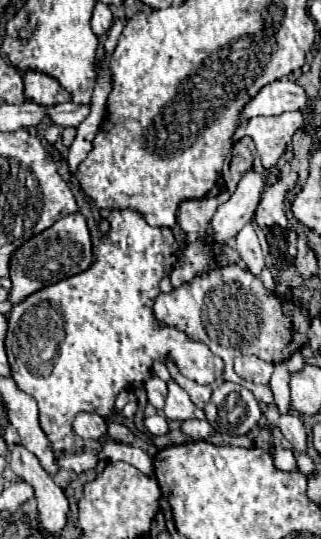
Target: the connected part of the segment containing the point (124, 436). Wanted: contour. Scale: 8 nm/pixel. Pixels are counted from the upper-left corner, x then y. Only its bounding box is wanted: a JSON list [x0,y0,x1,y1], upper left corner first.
[109,423,135,443]

